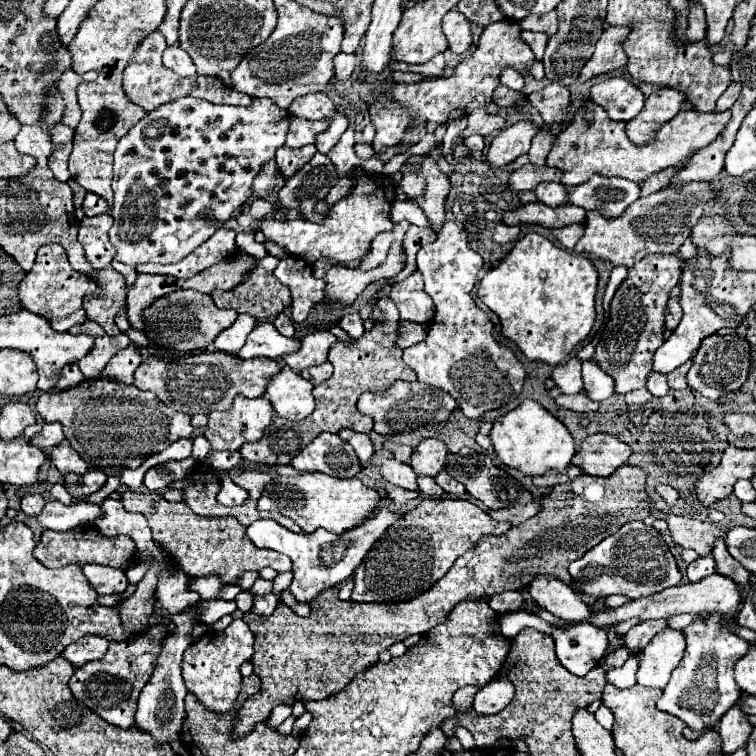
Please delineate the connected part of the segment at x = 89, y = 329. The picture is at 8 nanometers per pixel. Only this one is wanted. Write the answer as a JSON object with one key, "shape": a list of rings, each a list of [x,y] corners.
{"shape":[[[86,320],[82,326],[74,326],[74,330],[70,330],[70,334],[88,334],[92,338],[98,338],[98,336],[104,336],[106,332],[92,320]]]}

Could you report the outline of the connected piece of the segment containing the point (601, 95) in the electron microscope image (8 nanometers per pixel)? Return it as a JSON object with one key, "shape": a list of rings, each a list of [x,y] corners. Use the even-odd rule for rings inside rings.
{"shape":[[[610,76],[590,88],[590,100],[600,104],[612,120],[632,120],[644,106],[642,90],[622,76]]]}

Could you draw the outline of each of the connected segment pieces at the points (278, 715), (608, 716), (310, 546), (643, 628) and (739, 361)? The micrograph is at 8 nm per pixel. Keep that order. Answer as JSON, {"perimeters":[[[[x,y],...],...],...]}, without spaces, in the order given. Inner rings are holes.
{"perimeters":[[[[282,702],[282,704],[278,704],[278,706],[272,710],[272,714],[270,714],[270,724],[272,724],[272,726],[280,726],[290,714],[292,714],[292,706],[290,706],[288,702]]],[[[604,704],[596,710],[596,720],[606,728],[606,730],[612,730],[612,724],[614,724],[614,716],[612,716],[612,710],[608,710]]],[[[384,494],[380,498],[378,510],[376,514],[372,514],[364,524],[350,528],[348,532],[342,534],[328,534],[326,530],[318,528],[312,534],[294,534],[290,530],[286,530],[284,526],[280,526],[276,520],[272,518],[264,518],[264,520],[256,520],[246,528],[248,538],[258,546],[258,548],[272,548],[276,552],[286,554],[292,560],[292,572],[294,572],[294,580],[290,584],[290,594],[300,602],[300,604],[310,604],[322,590],[332,588],[340,582],[344,582],[346,578],[352,576],[352,572],[360,566],[360,562],[364,560],[364,556],[368,554],[368,550],[372,548],[372,544],[398,520],[402,518],[402,514],[390,510],[392,500]]],[[[656,618],[656,620],[644,620],[638,626],[634,626],[632,630],[626,632],[626,648],[630,652],[636,652],[640,648],[644,648],[652,636],[656,636],[658,632],[662,632],[666,628],[668,618]]],[[[712,334],[702,342],[696,356],[692,358],[692,368],[688,370],[686,378],[690,388],[698,390],[702,396],[710,400],[718,400],[720,396],[724,396],[724,392],[742,388],[748,376],[748,368],[750,368],[750,344],[746,342],[744,336]]]]}

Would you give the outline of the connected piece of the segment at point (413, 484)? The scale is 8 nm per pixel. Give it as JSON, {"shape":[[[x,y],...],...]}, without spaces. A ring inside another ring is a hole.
{"shape":[[[388,458],[388,460],[382,460],[382,468],[380,468],[384,480],[400,486],[400,488],[406,488],[406,490],[418,490],[418,482],[416,482],[416,472],[412,470],[410,464],[404,464],[404,462],[398,462],[396,458]]]}

